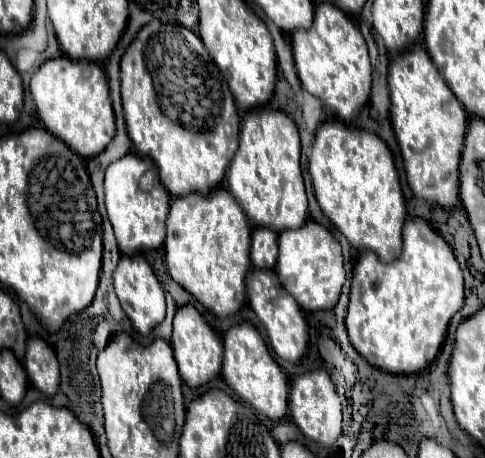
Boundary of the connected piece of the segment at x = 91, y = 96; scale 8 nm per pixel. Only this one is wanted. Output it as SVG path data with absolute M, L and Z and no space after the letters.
M68 57L44 61L30 79L30 93L38 117L48 133L62 139L80 157L94 157L114 139L114 111L104 71L92 61L72 61Z

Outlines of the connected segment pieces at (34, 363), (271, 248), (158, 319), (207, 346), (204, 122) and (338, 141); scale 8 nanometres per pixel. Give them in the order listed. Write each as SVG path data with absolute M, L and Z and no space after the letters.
M40 337L28 339L26 355L24 355L24 369L32 385L40 389L44 395L52 397L58 391L58 383L60 383L58 359L54 357L52 347L48 347Z
M254 229L252 233L252 249L250 249L252 265L256 269L276 269L278 259L278 233L270 233L270 229Z
M142 255L122 257L122 261L118 263L118 269L114 273L114 289L122 303L122 309L126 311L128 319L132 321L134 329L140 335L148 335L156 325L160 325L164 321L164 315L166 315L164 289L160 287L152 267L146 263L146 259Z
M184 305L184 307L178 309L178 313L174 317L174 331L172 331L170 345L174 349L174 357L176 357L176 363L178 363L178 373L182 377L182 383L186 383L188 387L196 389L196 387L208 383L210 379L214 379L220 373L222 341L208 327L208 323L202 319L202 315L192 305Z
M160 21L144 25L122 57L122 105L126 105L124 117L134 149L158 165L160 183L172 197L190 193L208 195L224 179L230 157L234 157L238 149L240 121L234 97L196 33Z
M326 121L316 131L308 171L322 213L354 249L370 249L386 263L400 257L406 205L392 153L376 133L350 129L338 121Z

